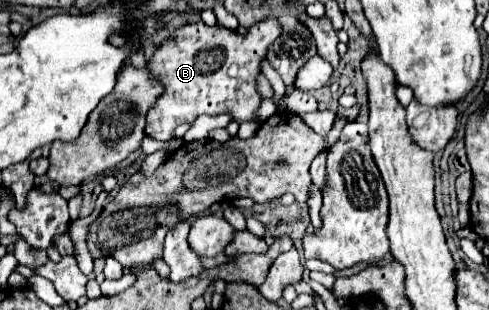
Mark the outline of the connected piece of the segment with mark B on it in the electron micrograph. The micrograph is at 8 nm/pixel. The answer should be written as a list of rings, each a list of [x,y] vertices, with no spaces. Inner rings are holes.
[[[275,16],[255,22],[247,28],[247,34],[225,26],[207,26],[201,20],[181,26],[159,46],[147,64],[151,76],[161,82],[163,94],[147,112],[145,134],[155,140],[169,140],[179,124],[191,124],[201,114],[229,114],[239,124],[261,124],[263,120],[257,116],[257,110],[263,96],[257,90],[257,78],[261,74],[261,60],[279,34],[281,24]]]

